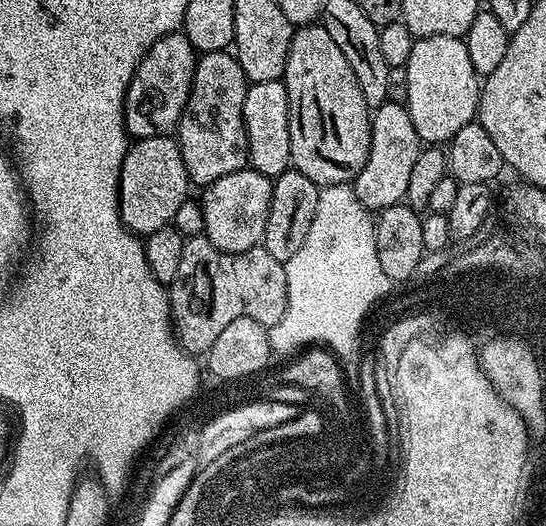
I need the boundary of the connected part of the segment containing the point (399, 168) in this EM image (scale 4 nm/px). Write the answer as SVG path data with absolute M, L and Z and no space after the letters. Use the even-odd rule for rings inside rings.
M385 102L374 108L371 116L369 157L365 161L365 169L361 169L353 182L355 195L361 205L365 205L372 213L378 213L404 202L409 189L409 172L413 170L420 150L421 141L417 137L417 129L413 129L413 121L406 106Z

